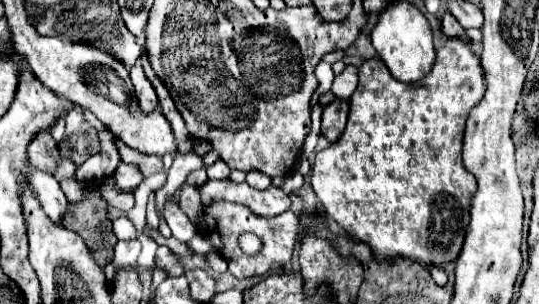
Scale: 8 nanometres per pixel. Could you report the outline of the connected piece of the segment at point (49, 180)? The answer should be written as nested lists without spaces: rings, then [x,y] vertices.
[[[31,171],[29,189],[33,191],[33,195],[37,195],[37,201],[41,203],[45,215],[53,223],[59,223],[67,211],[67,199],[65,199],[57,179],[43,171]]]

